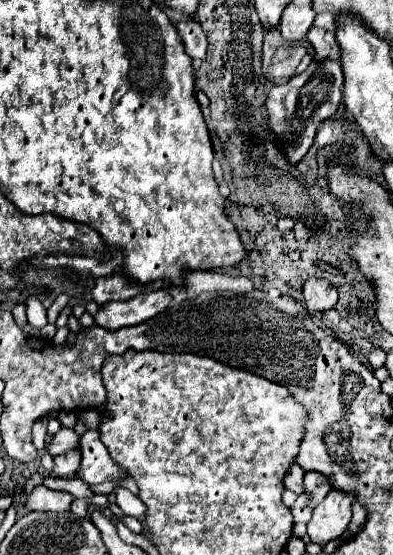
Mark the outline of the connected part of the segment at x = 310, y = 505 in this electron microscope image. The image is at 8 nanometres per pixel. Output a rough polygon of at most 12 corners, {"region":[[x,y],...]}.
{"region":[[304,474],[304,492],[292,504],[294,522],[306,524],[332,490],[328,476]]}

